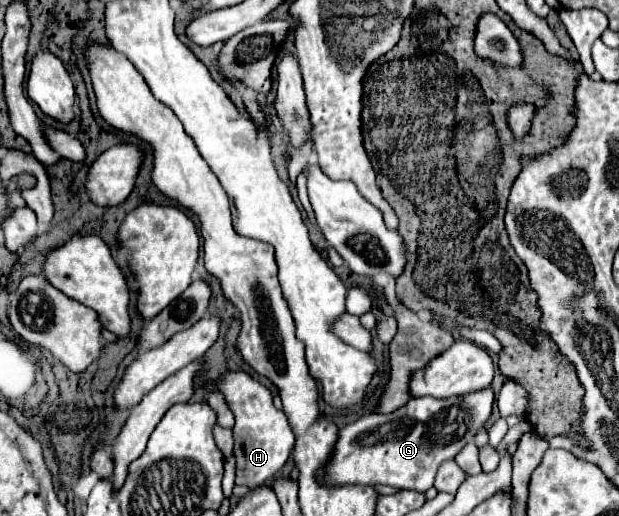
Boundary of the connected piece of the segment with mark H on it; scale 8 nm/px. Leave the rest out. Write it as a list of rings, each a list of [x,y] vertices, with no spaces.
[[[241,369],[225,371],[217,377],[217,381],[201,383],[201,389],[225,395],[227,405],[235,415],[235,429],[233,429],[233,439],[235,439],[233,455],[237,459],[235,485],[257,487],[267,479],[275,477],[275,473],[279,473],[287,463],[287,459],[291,457],[295,435],[285,413],[273,405],[271,391]]]

